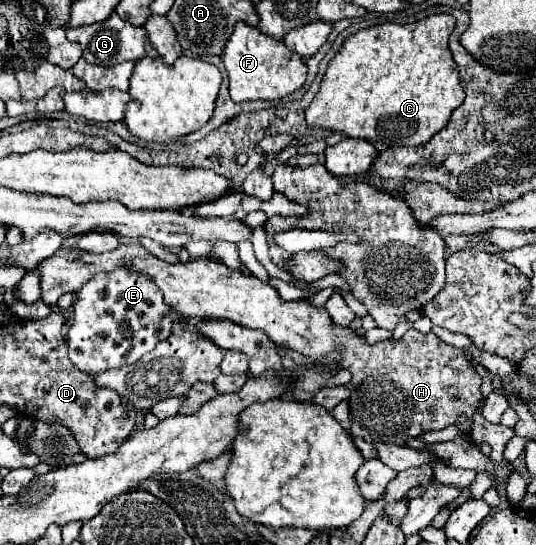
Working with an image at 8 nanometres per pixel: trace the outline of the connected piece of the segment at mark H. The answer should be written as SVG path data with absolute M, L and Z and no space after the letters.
M128 241L122 243L118 249L108 251L108 253L84 253L80 249L70 249L64 251L60 249L56 255L50 259L42 261L36 269L42 275L42 301L46 305L54 305L60 295L64 293L76 293L82 289L90 277L94 277L98 271L114 271L120 265L132 265L138 271L144 271L146 275L152 277L152 281L158 285L162 291L166 303L184 315L190 315L194 319L210 317L210 319L228 319L234 321L242 327L248 329L262 329L270 341L274 341L280 347L294 349L302 353L304 357L312 359L314 363L338 363L342 369L352 373L352 379L348 383L348 407L350 407L350 433L354 437L362 437L368 443L382 441L382 443L394 443L394 445L406 445L408 439L420 437L428 431L440 431L446 429L448 425L456 425L458 417L466 417L464 425L460 425L460 433L470 433L472 429L472 419L476 411L480 409L482 393L480 393L480 375L470 363L470 359L464 355L462 349L450 347L442 343L434 333L420 333L416 329L410 329L404 333L402 339L392 339L392 341L380 341L380 343L366 343L364 337L360 337L356 331L350 327L340 327L334 325L330 315L326 313L324 307L314 307L310 301L282 301L276 289L272 289L268 283L256 279L256 277L246 277L234 269L228 269L226 265L214 263L212 259L190 259L188 263L166 263L162 259L156 259L150 255L140 243Z

